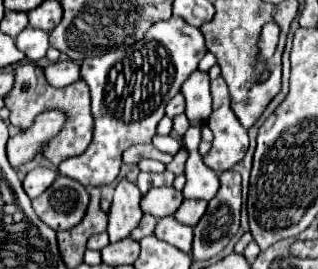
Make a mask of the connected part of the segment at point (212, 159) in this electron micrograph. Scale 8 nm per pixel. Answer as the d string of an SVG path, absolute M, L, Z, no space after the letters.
M221 77L211 81L211 97L213 97L213 111L211 119L207 119L207 125L213 131L215 139L211 151L203 157L203 161L213 171L223 173L245 157L249 137L247 131L241 127L239 119L231 113L227 83Z

